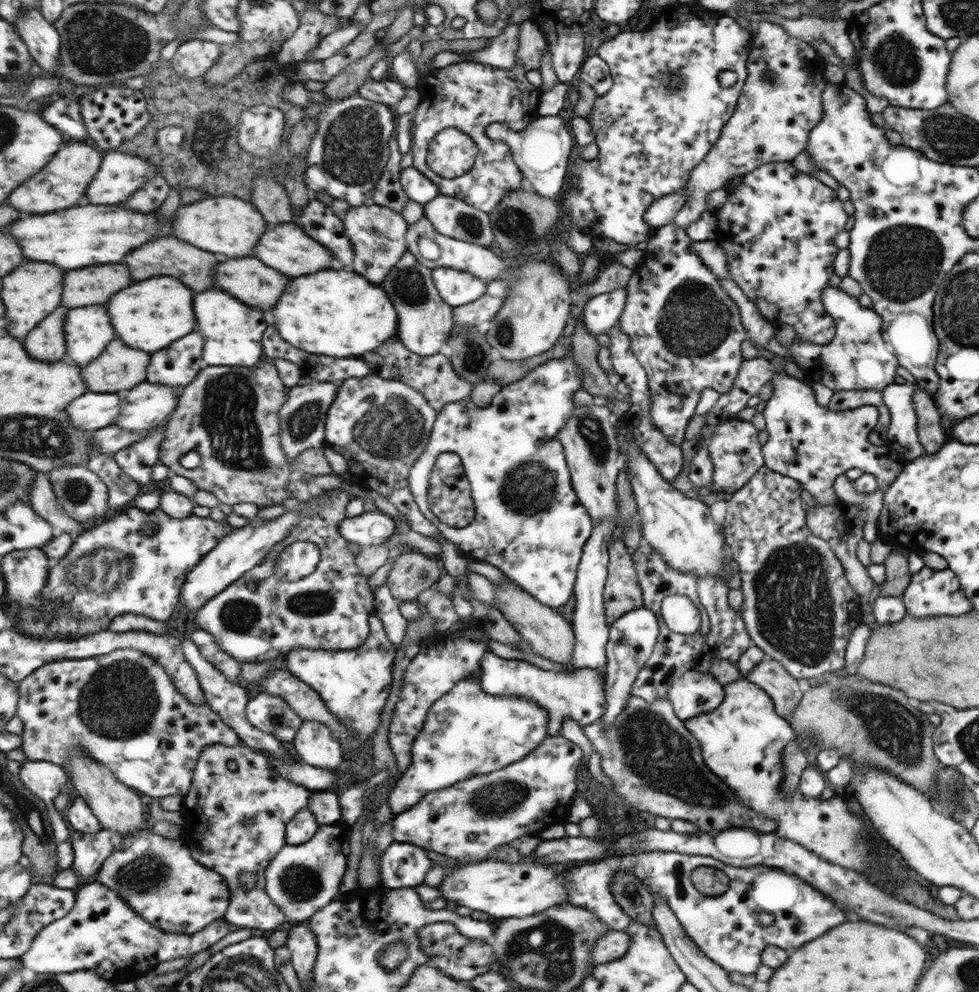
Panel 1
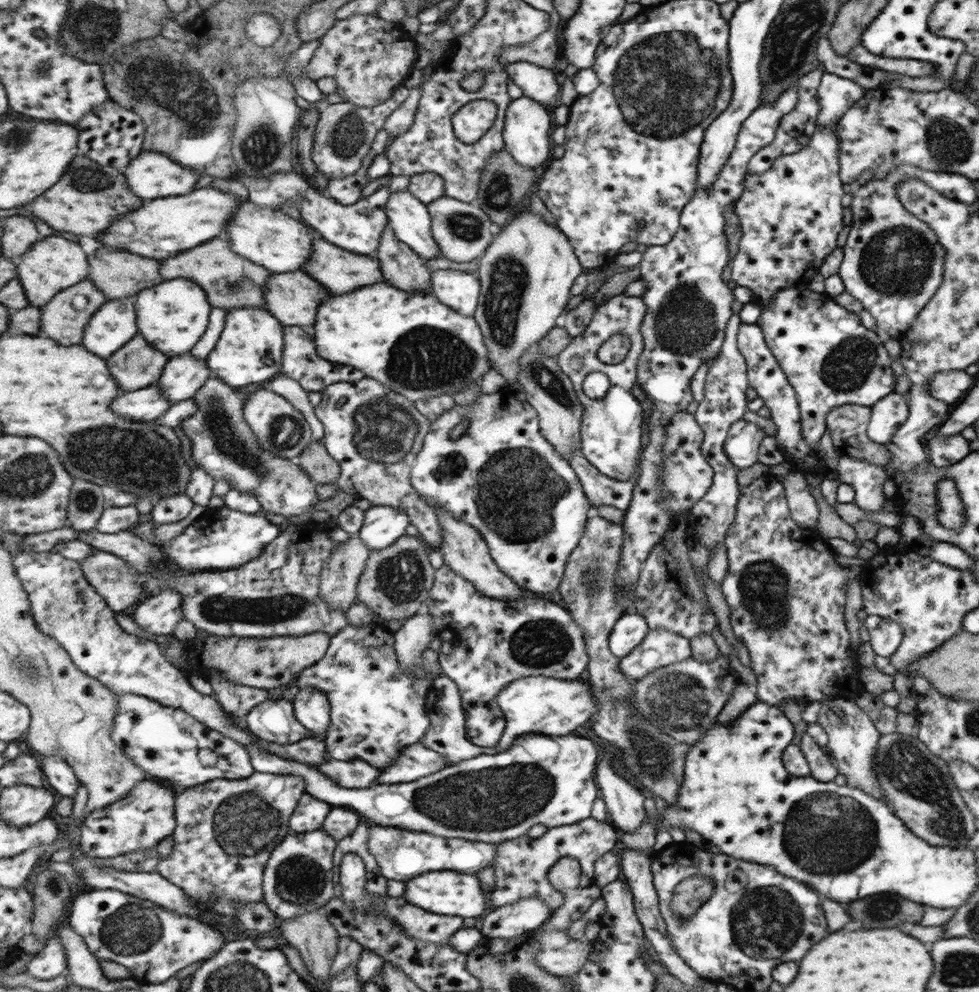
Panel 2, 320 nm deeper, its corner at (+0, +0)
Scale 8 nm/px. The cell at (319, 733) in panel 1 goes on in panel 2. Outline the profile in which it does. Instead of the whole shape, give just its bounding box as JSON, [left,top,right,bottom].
[293,687,332,742]

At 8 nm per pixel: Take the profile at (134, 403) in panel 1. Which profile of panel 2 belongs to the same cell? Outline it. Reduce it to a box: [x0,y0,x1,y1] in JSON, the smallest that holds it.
[159,356,212,403]

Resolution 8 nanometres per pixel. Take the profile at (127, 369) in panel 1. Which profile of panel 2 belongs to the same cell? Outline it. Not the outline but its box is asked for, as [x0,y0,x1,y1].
[109,334,169,390]

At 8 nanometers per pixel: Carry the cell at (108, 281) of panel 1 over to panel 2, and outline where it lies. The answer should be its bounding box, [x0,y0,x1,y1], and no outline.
[91,248,163,298]

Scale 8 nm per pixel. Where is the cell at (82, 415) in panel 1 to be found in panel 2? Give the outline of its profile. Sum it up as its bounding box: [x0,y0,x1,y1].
[113,386,172,422]

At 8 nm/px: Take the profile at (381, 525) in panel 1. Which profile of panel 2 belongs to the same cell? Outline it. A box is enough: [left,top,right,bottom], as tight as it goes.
[359,506,411,550]

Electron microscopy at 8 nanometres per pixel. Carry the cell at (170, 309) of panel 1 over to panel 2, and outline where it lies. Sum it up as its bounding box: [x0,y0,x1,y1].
[137,280,213,356]

